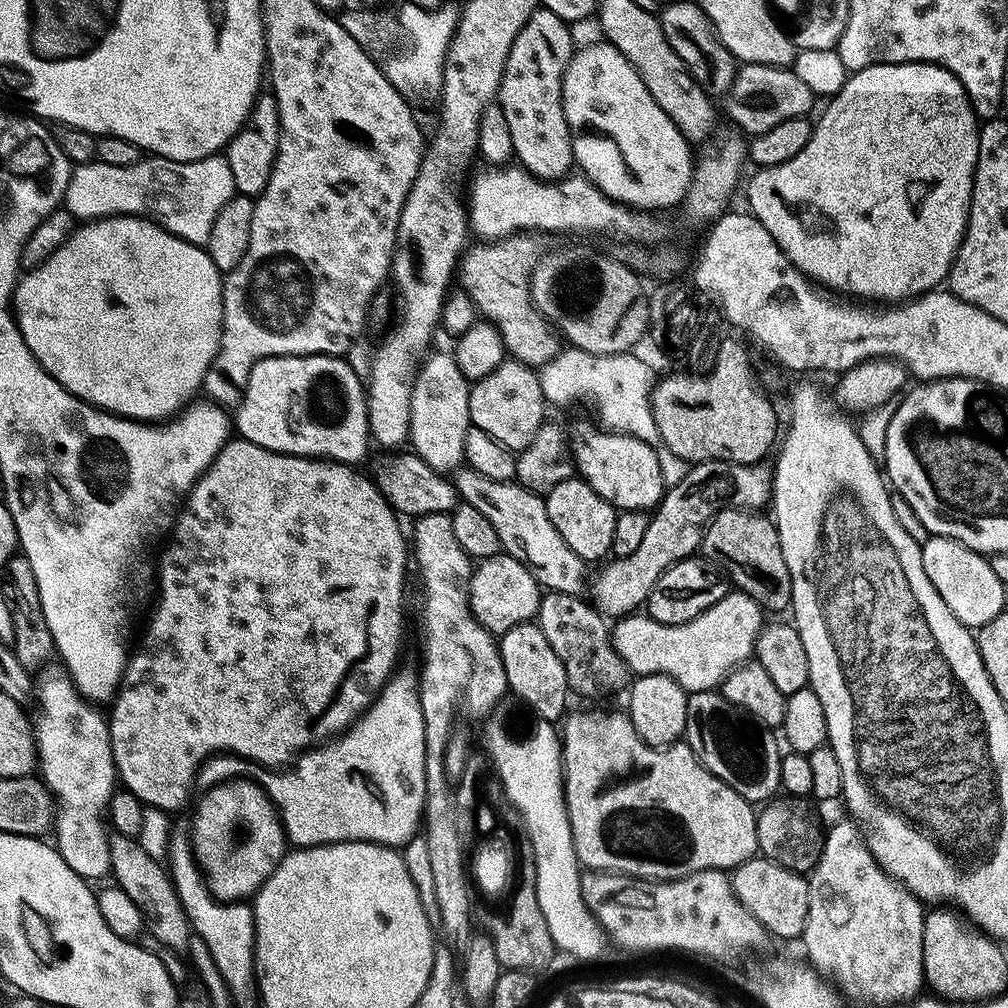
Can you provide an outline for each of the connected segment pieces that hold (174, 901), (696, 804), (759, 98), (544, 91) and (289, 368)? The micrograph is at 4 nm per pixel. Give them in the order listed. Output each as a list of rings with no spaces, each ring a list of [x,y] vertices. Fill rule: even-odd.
[[[112,832],[108,838],[110,846],[110,866],[112,867],[110,876],[115,887],[120,888],[126,894],[130,894],[130,899],[134,901],[134,906],[138,906],[138,910],[143,914],[146,924],[147,935],[152,935],[154,939],[160,942],[165,949],[171,949],[176,953],[184,954],[188,948],[188,943],[194,940],[192,924],[188,920],[186,910],[182,906],[182,902],[178,898],[178,894],[172,885],[172,878],[165,865],[159,859],[151,857],[140,845],[137,837],[127,836],[126,834],[118,834]]]
[[[623,711],[620,712],[576,712],[563,721],[562,751],[564,753],[564,801],[568,807],[570,830],[574,838],[574,850],[581,865],[588,870],[599,870],[622,876],[630,876],[637,880],[651,880],[663,882],[677,880],[702,870],[718,868],[731,870],[746,862],[751,856],[757,855],[756,847],[756,818],[757,809],[742,794],[735,792],[722,778],[718,778],[697,756],[687,743],[677,742],[669,744],[666,748],[651,748],[643,738],[634,730],[631,720]]]
[[[745,64],[736,69],[736,77],[730,90],[723,97],[722,112],[729,116],[731,123],[749,137],[766,134],[774,126],[787,120],[807,117],[812,108],[814,95],[811,88],[798,78],[788,66],[775,64]]]
[[[537,7],[518,38],[514,38],[500,79],[498,103],[502,114],[506,114],[506,126],[510,126],[511,155],[520,159],[519,167],[545,182],[567,177],[574,168],[572,131],[568,129],[562,102],[564,71],[574,55],[571,30],[550,9]]]
[[[271,356],[265,360],[259,360],[250,370],[248,385],[244,391],[244,398],[240,401],[234,412],[234,428],[243,439],[254,442],[271,452],[285,452],[288,456],[310,456],[322,460],[334,460],[337,464],[349,466],[359,465],[359,460],[368,452],[370,445],[370,433],[368,430],[368,394],[365,381],[350,365],[344,356]]]

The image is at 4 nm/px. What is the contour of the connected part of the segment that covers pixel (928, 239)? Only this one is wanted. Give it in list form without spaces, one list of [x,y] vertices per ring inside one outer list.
[[[871,64],[851,73],[842,88],[825,104],[828,105],[820,121],[811,129],[806,146],[802,146],[794,158],[761,167],[756,170],[760,172],[749,178],[747,211],[762,222],[766,230],[770,230],[774,242],[778,242],[794,267],[817,285],[833,288],[828,289],[833,293],[848,298],[863,298],[868,302],[903,302],[939,289],[947,281],[948,271],[960,249],[960,241],[964,239],[968,206],[972,203],[972,179],[976,177],[976,159],[980,149],[978,117],[962,82],[958,82],[954,73],[940,64]]]

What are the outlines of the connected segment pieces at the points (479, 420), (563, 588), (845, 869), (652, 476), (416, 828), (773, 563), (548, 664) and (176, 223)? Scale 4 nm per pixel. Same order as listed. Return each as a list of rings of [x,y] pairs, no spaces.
[[[506,358],[498,370],[490,370],[486,378],[475,381],[474,386],[469,387],[468,401],[471,427],[486,430],[494,442],[509,448],[513,454],[519,454],[526,446],[530,446],[530,442],[534,442],[534,434],[538,434],[546,422],[546,401],[537,369],[520,360]]]
[[[467,466],[456,469],[454,485],[459,499],[475,506],[494,525],[501,549],[507,555],[518,558],[518,562],[522,562],[534,574],[541,589],[574,596],[580,596],[585,591],[586,562],[574,554],[574,550],[566,546],[566,538],[554,530],[554,522],[550,522],[550,514],[544,505],[545,497],[541,493],[526,490],[511,480],[494,482],[494,478],[486,478],[486,474]]]
[[[843,818],[831,829],[827,829],[824,837],[824,849],[818,858],[818,862],[813,866],[812,871],[807,873],[808,889],[810,890],[810,914],[806,914],[806,926],[802,937],[804,952],[807,963],[811,964],[821,976],[827,978],[833,985],[838,986],[839,991],[845,997],[857,1000],[860,1004],[904,1004],[917,999],[925,987],[922,960],[922,932],[924,917],[926,913],[925,905],[912,892],[907,892],[893,876],[887,876],[880,863],[872,857],[872,852],[861,836],[859,827],[851,819]]]
[[[580,424],[576,429],[571,429],[570,455],[575,471],[617,510],[655,509],[666,491],[656,449],[633,436],[593,424]]]
[[[393,675],[388,683],[380,689],[380,694],[372,701],[372,705],[364,711],[364,715],[347,732],[342,732],[339,736],[303,753],[287,770],[273,770],[268,766],[256,766],[251,770],[253,771],[250,772],[251,779],[264,789],[265,794],[272,799],[277,812],[280,813],[280,823],[284,826],[284,835],[289,845],[296,848],[314,848],[317,844],[342,844],[346,840],[360,840],[364,844],[383,844],[390,848],[399,849],[421,831],[424,803],[426,802],[424,715],[420,705],[420,689],[417,677],[415,675]]]
[[[735,506],[721,508],[705,528],[699,551],[711,564],[716,565],[739,591],[757,600],[761,608],[769,613],[787,613],[792,607],[794,587],[790,578],[790,566],[786,566],[786,558],[782,558],[776,521],[771,515],[763,516],[764,514],[760,510]]]
[[[529,622],[514,626],[499,637],[498,643],[511,695],[525,700],[537,712],[535,715],[539,719],[559,721],[565,715],[564,707],[567,706],[570,698],[566,670],[563,669],[562,662],[551,649],[538,624]]]
[[[148,154],[130,166],[122,166],[118,162],[100,163],[75,165],[68,179],[62,204],[77,221],[91,222],[105,216],[139,216],[186,242],[204,246],[210,238],[210,229],[214,227],[214,218],[218,218],[218,210],[222,210],[222,206],[226,206],[226,202],[237,195],[234,174],[230,174],[228,161],[220,154],[194,162],[174,162]]]

